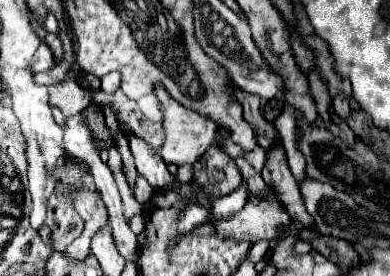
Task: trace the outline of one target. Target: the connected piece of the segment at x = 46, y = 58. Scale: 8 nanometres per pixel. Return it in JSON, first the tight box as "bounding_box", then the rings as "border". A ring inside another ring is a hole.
{"bounding_box":[31,41,55,73],"border":[[[41,41],[39,49],[37,49],[35,57],[33,57],[31,67],[33,67],[35,73],[39,73],[39,71],[47,71],[47,69],[55,67],[55,63],[53,63],[53,55],[51,55],[51,49],[49,49],[49,45],[47,45],[45,41]]]}

